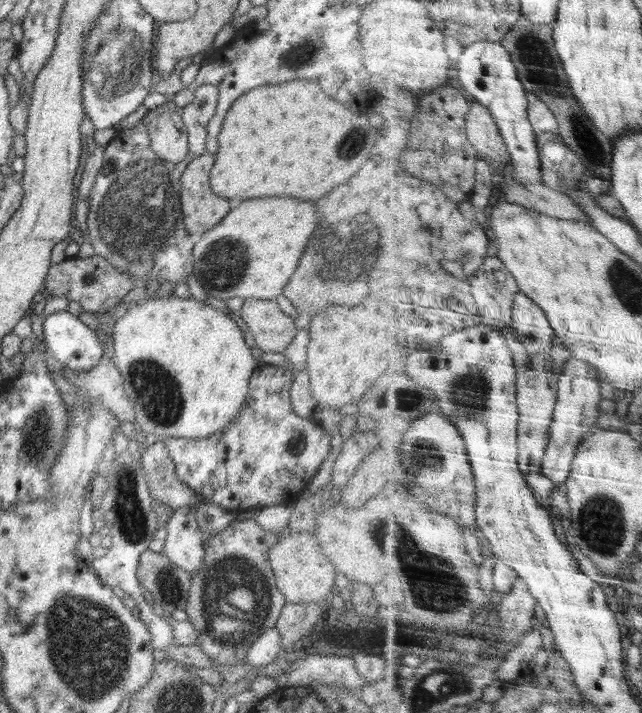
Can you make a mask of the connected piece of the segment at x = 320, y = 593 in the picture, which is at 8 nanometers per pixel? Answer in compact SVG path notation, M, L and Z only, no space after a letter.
M292 532L286 539L274 544L268 553L271 569L275 573L275 585L287 603L325 605L336 590L335 566L324 556L313 533Z

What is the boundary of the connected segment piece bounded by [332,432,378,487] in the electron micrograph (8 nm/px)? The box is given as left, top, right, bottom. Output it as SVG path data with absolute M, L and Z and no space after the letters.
M350 434L342 444L342 450L334 462L333 485L344 486L354 477L358 466L367 454L378 446L374 434Z

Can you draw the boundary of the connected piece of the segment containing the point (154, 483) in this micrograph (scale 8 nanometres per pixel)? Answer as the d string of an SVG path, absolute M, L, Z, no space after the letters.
M164 438L149 444L139 458L142 458L148 492L157 504L165 504L174 510L196 507L196 493L178 479Z

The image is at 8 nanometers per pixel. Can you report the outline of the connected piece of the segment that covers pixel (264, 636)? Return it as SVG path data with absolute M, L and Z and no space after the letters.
M276 627L266 629L249 643L245 652L245 662L254 667L266 667L276 660L281 651L281 636Z

